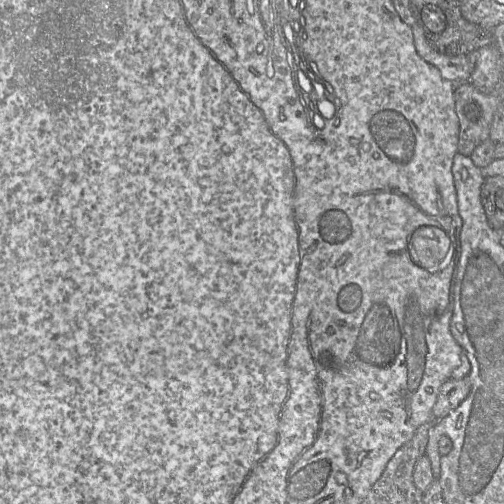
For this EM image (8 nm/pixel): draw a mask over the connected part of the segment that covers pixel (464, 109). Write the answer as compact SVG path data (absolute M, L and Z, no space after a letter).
M471 83L454 88L455 110L459 120L458 152L470 157L474 149L489 139L490 127L502 101L496 90L483 94Z

